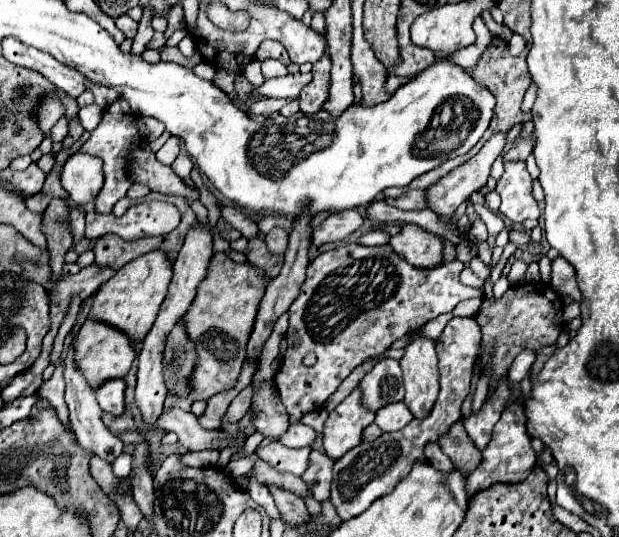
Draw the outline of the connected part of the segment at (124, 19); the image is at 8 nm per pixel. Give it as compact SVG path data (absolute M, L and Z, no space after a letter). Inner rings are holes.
M120 16L116 20L116 26L124 32L126 38L134 38L136 36L136 28L138 28L138 22L134 22L130 16Z

